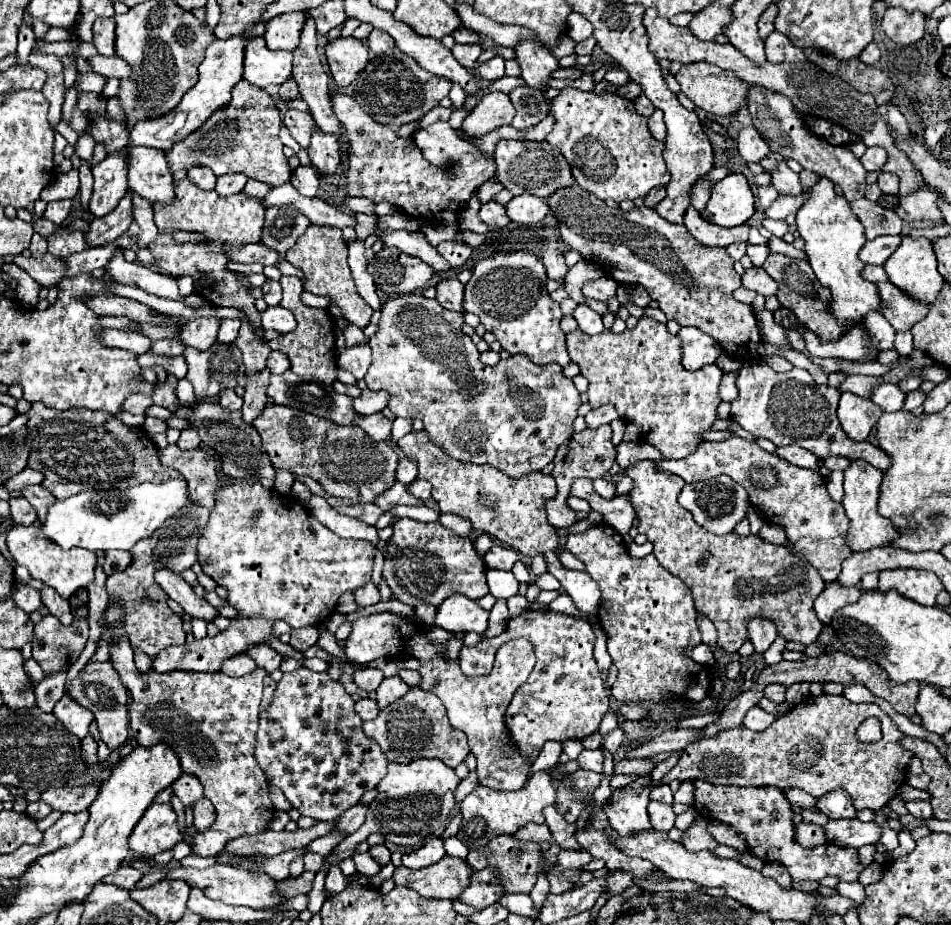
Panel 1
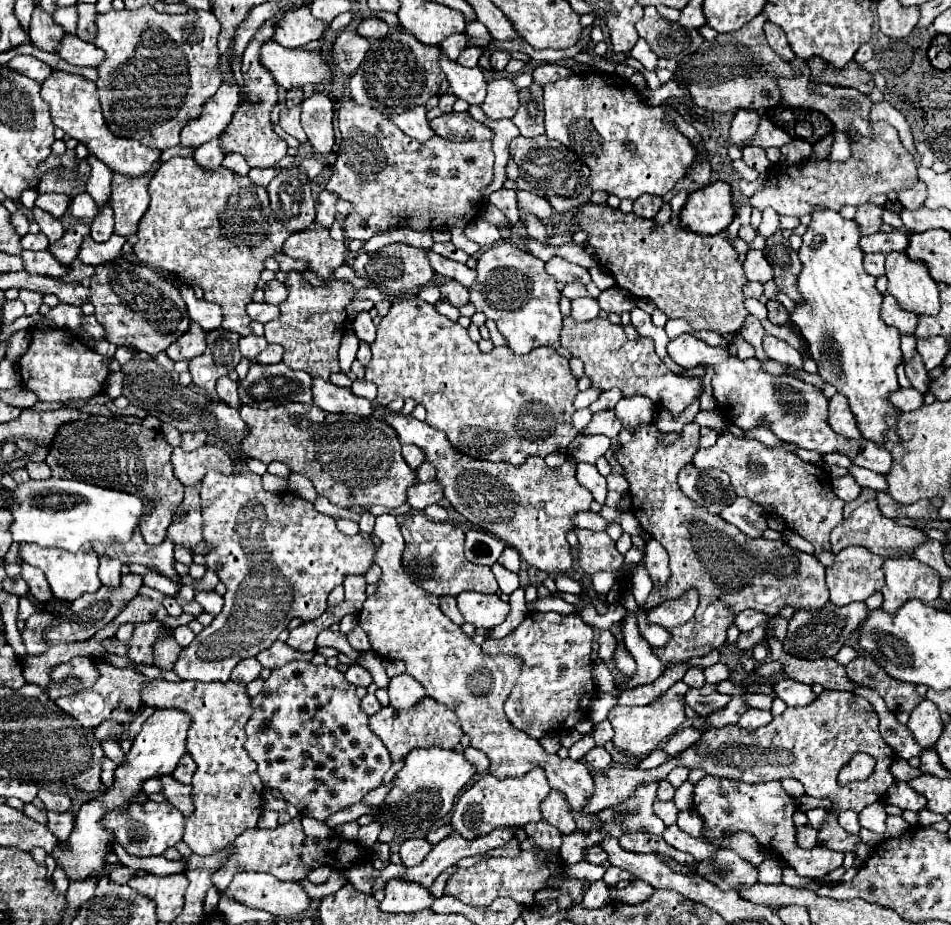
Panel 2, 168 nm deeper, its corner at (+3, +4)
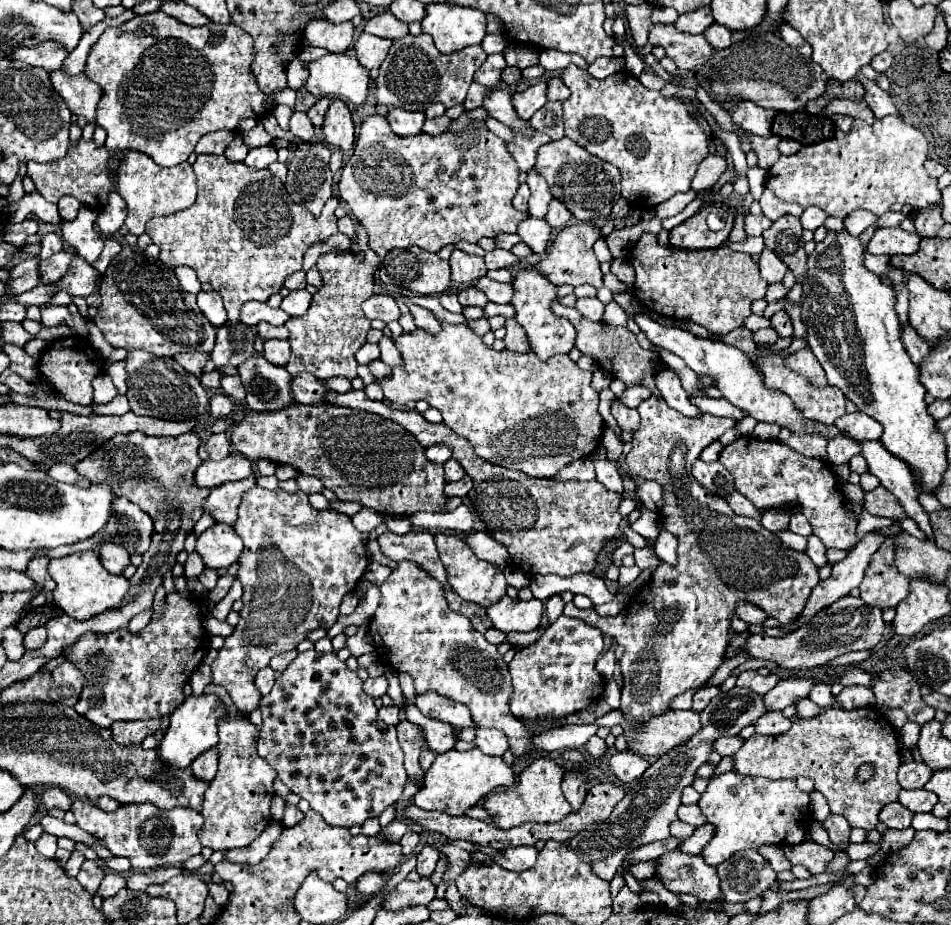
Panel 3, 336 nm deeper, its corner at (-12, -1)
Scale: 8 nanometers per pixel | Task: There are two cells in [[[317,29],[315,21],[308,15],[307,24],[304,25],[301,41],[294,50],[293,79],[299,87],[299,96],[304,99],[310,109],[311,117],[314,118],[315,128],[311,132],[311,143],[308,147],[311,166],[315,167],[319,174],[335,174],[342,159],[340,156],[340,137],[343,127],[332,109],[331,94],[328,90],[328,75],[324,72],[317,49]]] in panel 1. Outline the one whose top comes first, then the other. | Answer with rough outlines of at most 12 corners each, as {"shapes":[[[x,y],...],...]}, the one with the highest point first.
{"shapes":[[[308,15],[294,50],[293,79],[315,126],[336,138],[343,127],[332,109],[328,75]],[[315,126],[308,147],[319,174],[335,174],[340,139]]]}

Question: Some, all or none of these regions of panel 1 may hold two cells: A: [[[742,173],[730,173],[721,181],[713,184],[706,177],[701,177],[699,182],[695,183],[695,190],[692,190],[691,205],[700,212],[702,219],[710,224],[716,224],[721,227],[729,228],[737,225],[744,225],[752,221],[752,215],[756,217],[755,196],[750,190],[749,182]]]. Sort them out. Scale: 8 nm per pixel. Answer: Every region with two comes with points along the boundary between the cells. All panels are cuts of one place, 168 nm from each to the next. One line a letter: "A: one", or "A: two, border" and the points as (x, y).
A: two, border (713, 184), (708, 198), (701, 212)

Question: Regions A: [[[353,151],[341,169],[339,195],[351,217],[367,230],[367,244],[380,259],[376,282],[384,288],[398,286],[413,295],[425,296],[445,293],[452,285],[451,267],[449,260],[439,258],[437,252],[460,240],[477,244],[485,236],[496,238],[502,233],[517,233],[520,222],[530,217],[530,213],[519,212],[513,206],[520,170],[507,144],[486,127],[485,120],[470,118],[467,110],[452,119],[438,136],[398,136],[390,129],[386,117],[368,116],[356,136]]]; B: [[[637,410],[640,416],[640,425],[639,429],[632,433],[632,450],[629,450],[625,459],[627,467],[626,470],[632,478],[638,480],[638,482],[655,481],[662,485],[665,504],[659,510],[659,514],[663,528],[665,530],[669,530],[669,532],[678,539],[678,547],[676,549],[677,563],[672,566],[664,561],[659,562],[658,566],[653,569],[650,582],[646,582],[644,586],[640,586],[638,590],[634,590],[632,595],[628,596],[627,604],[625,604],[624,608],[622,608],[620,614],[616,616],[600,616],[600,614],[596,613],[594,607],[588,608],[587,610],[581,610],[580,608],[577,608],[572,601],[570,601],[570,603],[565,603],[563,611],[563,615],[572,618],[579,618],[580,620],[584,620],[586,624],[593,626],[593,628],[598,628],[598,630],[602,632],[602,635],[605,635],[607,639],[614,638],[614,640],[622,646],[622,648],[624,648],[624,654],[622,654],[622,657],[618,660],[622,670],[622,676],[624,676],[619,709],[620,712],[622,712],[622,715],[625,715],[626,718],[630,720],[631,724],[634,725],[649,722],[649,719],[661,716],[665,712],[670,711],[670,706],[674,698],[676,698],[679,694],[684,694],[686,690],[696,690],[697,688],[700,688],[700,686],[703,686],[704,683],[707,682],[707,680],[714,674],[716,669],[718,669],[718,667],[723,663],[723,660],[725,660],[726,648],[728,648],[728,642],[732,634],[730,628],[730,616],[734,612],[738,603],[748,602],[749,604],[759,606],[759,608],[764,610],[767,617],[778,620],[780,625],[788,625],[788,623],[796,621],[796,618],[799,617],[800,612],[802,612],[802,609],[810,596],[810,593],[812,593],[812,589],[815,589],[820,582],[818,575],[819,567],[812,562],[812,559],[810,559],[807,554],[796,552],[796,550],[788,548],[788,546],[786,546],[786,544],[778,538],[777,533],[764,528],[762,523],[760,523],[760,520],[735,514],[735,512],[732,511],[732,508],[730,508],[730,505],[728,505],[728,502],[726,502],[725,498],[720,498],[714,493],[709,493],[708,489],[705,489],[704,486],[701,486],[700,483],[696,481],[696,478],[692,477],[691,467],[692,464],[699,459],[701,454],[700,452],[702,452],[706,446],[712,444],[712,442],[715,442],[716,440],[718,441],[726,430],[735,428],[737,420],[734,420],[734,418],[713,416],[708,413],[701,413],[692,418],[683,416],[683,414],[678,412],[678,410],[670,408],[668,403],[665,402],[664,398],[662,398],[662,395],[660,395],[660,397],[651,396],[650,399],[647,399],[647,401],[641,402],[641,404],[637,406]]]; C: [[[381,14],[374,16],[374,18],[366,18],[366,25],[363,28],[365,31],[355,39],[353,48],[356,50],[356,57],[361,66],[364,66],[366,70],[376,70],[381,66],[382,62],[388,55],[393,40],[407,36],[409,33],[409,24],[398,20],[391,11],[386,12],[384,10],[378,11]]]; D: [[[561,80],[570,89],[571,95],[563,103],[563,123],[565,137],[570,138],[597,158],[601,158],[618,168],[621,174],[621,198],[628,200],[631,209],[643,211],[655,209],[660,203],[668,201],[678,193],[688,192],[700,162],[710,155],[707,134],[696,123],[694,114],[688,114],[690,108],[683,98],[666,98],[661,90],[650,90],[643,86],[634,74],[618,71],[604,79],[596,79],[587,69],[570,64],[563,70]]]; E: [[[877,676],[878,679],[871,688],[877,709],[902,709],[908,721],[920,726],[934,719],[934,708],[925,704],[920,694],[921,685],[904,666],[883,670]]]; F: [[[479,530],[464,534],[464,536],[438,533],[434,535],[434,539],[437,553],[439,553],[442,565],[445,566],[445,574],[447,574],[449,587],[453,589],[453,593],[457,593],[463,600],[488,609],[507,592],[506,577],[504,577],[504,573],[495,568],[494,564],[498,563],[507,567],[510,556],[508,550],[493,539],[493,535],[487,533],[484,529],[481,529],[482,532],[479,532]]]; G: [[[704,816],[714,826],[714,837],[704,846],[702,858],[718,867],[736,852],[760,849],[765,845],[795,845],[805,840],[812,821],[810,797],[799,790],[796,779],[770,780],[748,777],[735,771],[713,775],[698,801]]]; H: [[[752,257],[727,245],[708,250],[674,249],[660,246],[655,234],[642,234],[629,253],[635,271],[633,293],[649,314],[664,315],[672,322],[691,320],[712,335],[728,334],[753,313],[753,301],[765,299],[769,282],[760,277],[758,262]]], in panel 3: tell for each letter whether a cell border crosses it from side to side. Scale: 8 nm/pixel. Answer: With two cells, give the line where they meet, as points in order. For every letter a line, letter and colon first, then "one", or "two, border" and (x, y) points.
A: two, border (436, 253), (422, 249), (417, 245), (411, 245), (405, 249), (392, 249), (380, 259)
B: one
C: two, border (365, 31), (378, 35), (391, 41)
D: one
E: one
F: two, border (463, 536), (463, 541), (476, 556), (493, 564)
G: one
H: one

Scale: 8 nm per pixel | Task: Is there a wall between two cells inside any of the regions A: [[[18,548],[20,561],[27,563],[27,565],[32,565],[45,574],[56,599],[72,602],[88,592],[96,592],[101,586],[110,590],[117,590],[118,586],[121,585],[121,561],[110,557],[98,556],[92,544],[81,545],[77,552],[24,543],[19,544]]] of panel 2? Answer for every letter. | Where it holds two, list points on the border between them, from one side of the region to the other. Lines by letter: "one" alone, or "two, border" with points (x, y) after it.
A: two, border (99, 556), (97, 576), (102, 585)

